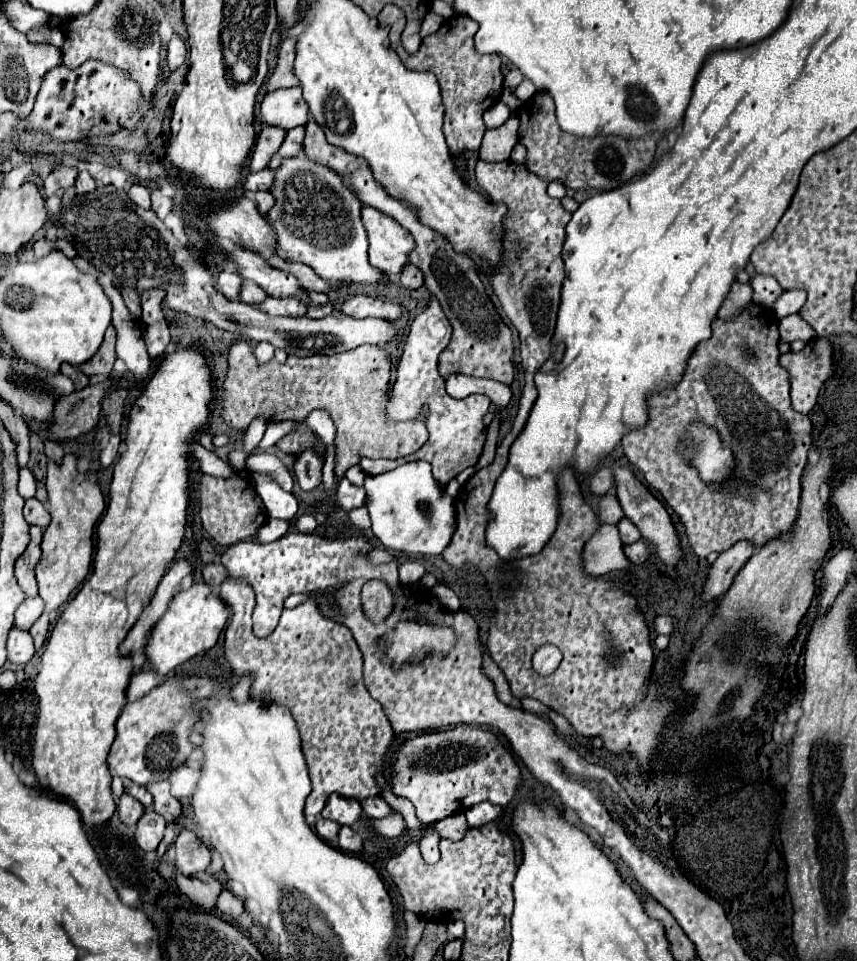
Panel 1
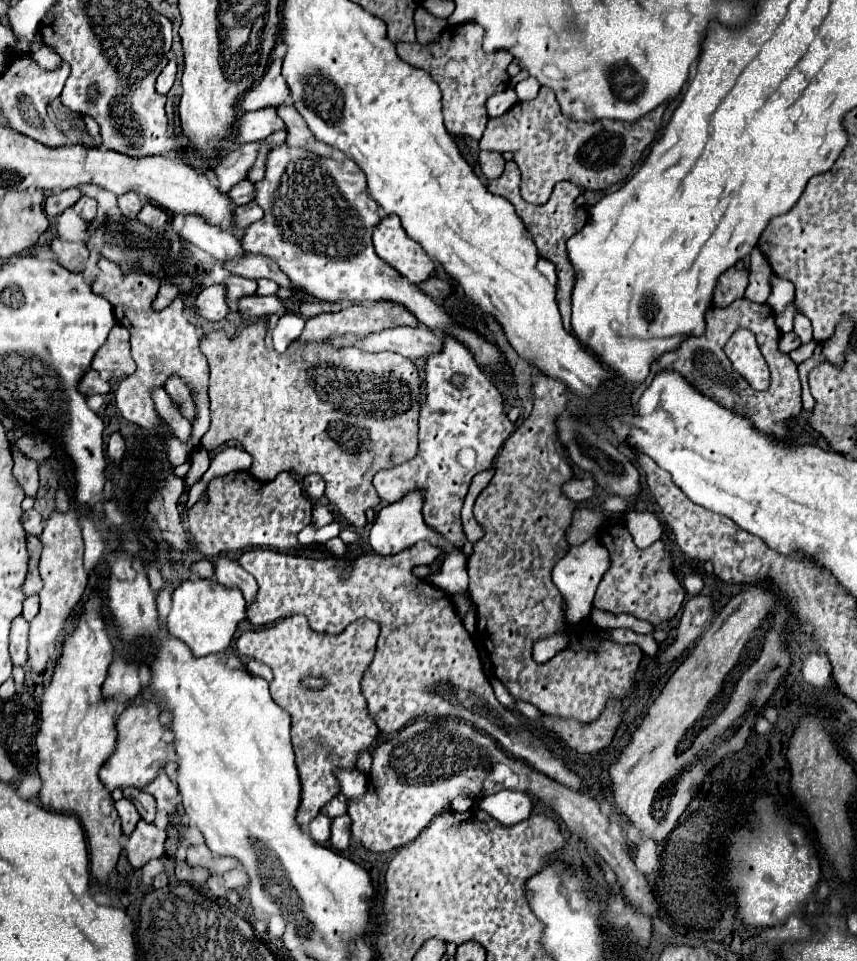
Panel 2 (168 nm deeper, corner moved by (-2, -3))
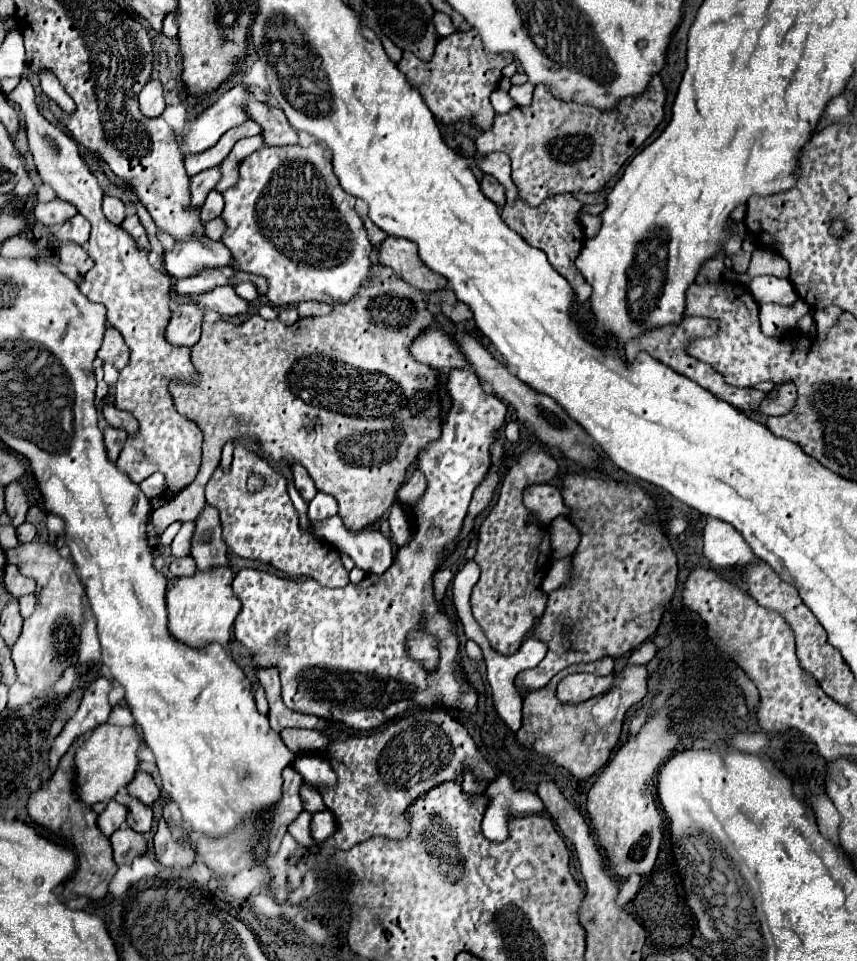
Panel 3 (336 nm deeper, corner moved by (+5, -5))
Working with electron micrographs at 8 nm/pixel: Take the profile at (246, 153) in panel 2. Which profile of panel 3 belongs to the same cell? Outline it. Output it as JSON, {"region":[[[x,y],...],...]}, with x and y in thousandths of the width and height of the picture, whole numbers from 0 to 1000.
{"region":[[[243,175],[229,183],[222,185],[222,208],[224,212],[233,214],[238,210],[238,206],[243,204],[243,200],[254,191],[257,187],[257,177],[254,175]]]}

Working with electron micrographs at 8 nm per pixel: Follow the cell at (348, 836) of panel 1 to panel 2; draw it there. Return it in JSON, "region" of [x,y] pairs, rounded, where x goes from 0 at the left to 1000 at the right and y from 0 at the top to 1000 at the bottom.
{"region":[[[396,849],[386,857],[386,878],[391,884],[405,884],[410,874],[410,853],[407,849]]]}

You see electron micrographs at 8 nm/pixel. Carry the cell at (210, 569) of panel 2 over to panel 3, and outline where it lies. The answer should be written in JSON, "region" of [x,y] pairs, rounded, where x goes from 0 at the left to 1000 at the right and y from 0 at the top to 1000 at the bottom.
{"region":[[[222,579],[217,581],[208,581],[203,587],[201,587],[201,595],[205,599],[224,599],[224,595],[229,595],[229,587]]]}

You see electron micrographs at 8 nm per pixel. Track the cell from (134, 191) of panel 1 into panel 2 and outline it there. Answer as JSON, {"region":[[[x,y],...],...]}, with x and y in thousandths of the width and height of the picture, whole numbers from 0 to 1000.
{"region":[[[148,200],[148,202],[139,204],[139,216],[141,216],[144,225],[158,227],[162,223],[162,219],[167,216],[167,210],[158,200]]]}

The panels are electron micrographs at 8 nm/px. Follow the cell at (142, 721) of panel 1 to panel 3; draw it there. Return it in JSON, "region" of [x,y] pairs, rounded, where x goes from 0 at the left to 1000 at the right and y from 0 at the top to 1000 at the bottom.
{"region":[[[119,753],[112,760],[107,760],[107,764],[103,764],[96,776],[91,776],[86,783],[89,830],[100,839],[133,830],[133,826],[140,820],[147,820],[147,816],[154,812],[154,807],[161,801],[161,789],[159,789],[161,778],[163,778],[163,768],[156,755],[142,758],[133,753]]]}

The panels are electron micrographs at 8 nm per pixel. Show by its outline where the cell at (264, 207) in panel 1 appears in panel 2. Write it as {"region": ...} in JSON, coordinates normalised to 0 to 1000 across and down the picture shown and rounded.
{"region":[[[291,210],[286,214],[277,214],[274,219],[274,237],[286,237],[307,227],[307,219],[300,210]]]}

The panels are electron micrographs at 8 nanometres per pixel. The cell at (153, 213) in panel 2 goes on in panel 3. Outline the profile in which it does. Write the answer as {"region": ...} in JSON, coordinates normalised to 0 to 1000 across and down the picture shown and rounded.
{"region":[[[159,223],[147,225],[145,231],[140,233],[140,237],[145,237],[145,239],[159,250],[161,258],[170,258],[170,260],[175,260],[175,252],[173,252],[173,246],[170,246],[170,239],[168,239],[168,235],[163,233],[163,229],[161,229]]]}

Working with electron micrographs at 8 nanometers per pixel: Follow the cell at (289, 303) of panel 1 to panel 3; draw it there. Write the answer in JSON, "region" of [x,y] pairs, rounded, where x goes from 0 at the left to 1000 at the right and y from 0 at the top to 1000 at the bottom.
{"region":[[[257,298],[257,300],[250,300],[245,304],[238,304],[229,310],[229,314],[233,314],[243,323],[254,325],[257,329],[285,327],[292,320],[292,314],[275,308],[271,298]]]}

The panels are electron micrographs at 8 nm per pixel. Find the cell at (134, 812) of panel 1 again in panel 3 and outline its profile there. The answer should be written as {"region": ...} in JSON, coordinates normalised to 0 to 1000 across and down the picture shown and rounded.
{"region":[[[133,832],[126,835],[124,843],[114,849],[114,862],[121,870],[128,870],[133,864],[138,864],[140,860],[145,860],[145,853],[147,853],[147,843],[145,839],[135,837]]]}

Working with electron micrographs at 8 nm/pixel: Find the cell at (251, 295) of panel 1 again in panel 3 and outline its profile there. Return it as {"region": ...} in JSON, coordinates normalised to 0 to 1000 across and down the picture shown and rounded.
{"region":[[[261,277],[261,279],[245,279],[245,281],[233,281],[229,283],[226,287],[219,287],[219,289],[212,289],[208,291],[203,298],[205,298],[205,304],[208,306],[217,306],[217,308],[224,308],[224,306],[238,306],[252,298],[261,298],[266,296],[268,287],[271,287],[271,279]]]}

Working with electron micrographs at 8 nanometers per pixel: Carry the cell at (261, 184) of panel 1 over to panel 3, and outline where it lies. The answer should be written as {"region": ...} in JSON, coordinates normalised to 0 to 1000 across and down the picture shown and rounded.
{"region":[[[247,198],[247,200],[240,204],[238,212],[233,214],[233,227],[236,227],[238,231],[245,231],[245,229],[250,229],[250,227],[254,227],[254,225],[259,223],[259,216],[261,216],[259,202],[252,200],[252,198]]]}

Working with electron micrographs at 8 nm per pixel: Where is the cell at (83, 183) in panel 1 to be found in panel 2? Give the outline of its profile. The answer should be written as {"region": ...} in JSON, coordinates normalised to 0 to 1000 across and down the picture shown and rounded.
{"region":[[[95,204],[95,206],[90,208],[90,212],[85,214],[85,219],[88,219],[99,231],[104,231],[104,229],[109,229],[111,223],[113,223],[113,208],[109,208],[109,206],[104,206],[104,204]]]}

